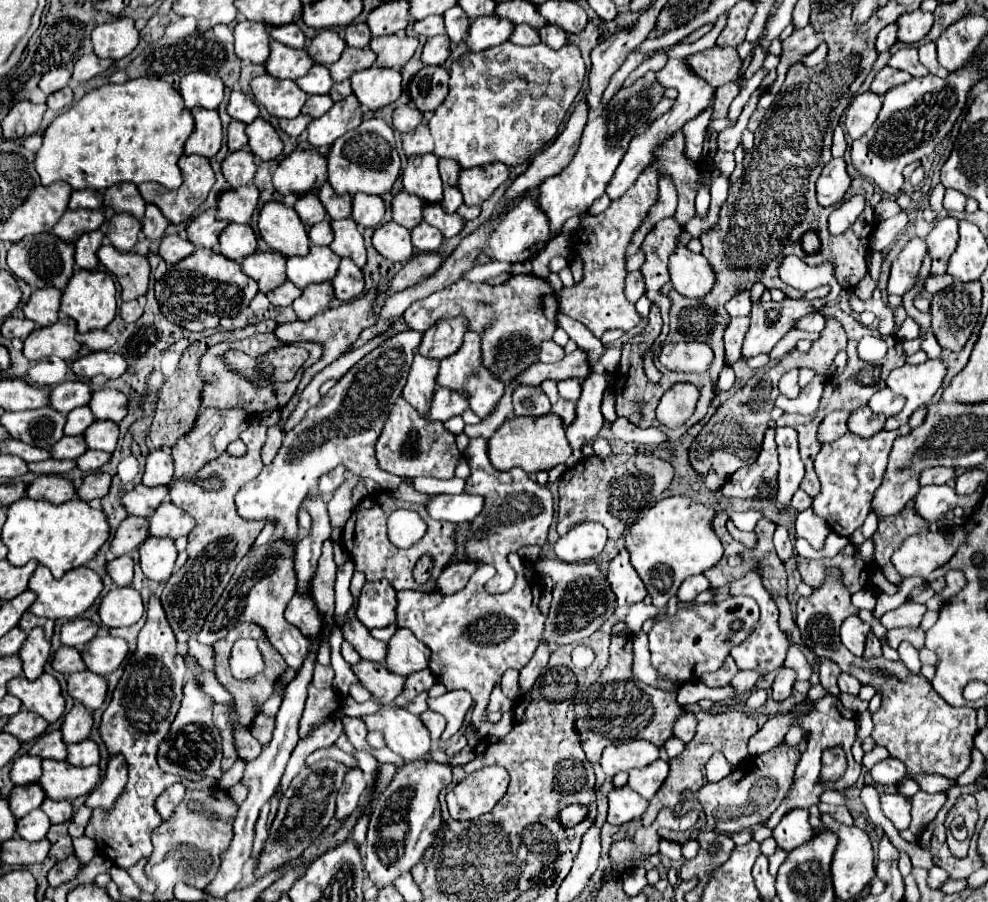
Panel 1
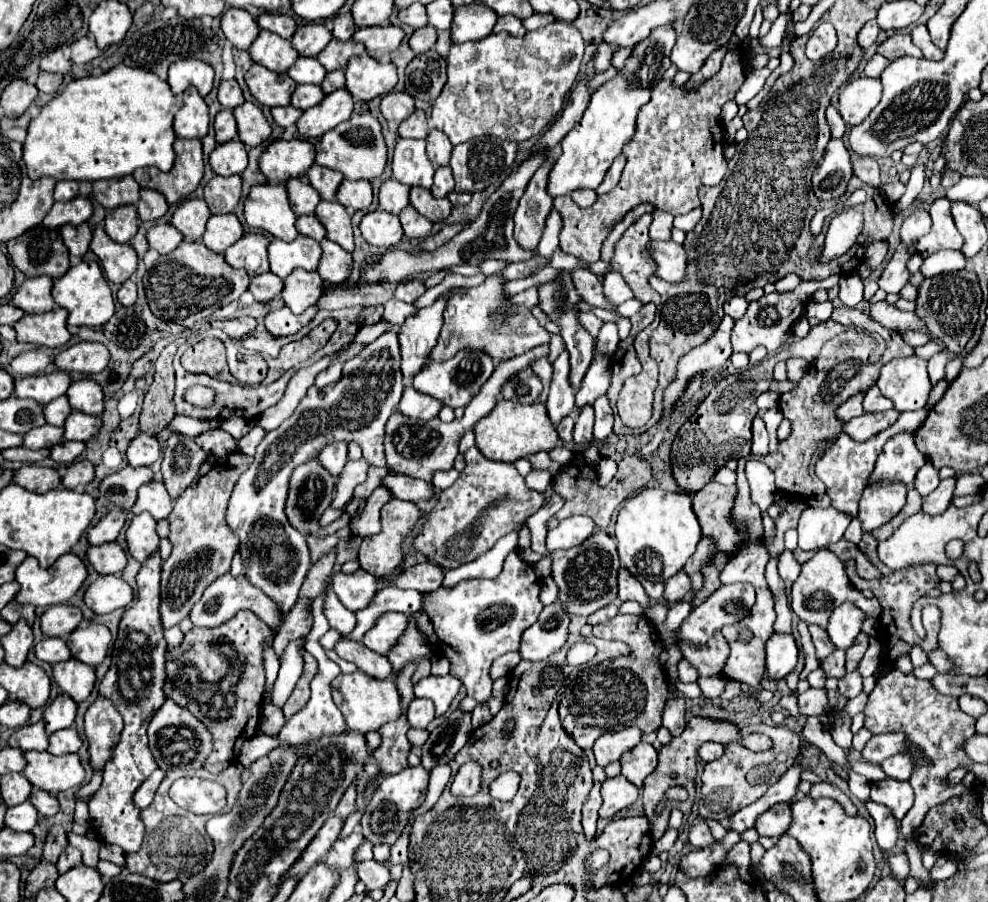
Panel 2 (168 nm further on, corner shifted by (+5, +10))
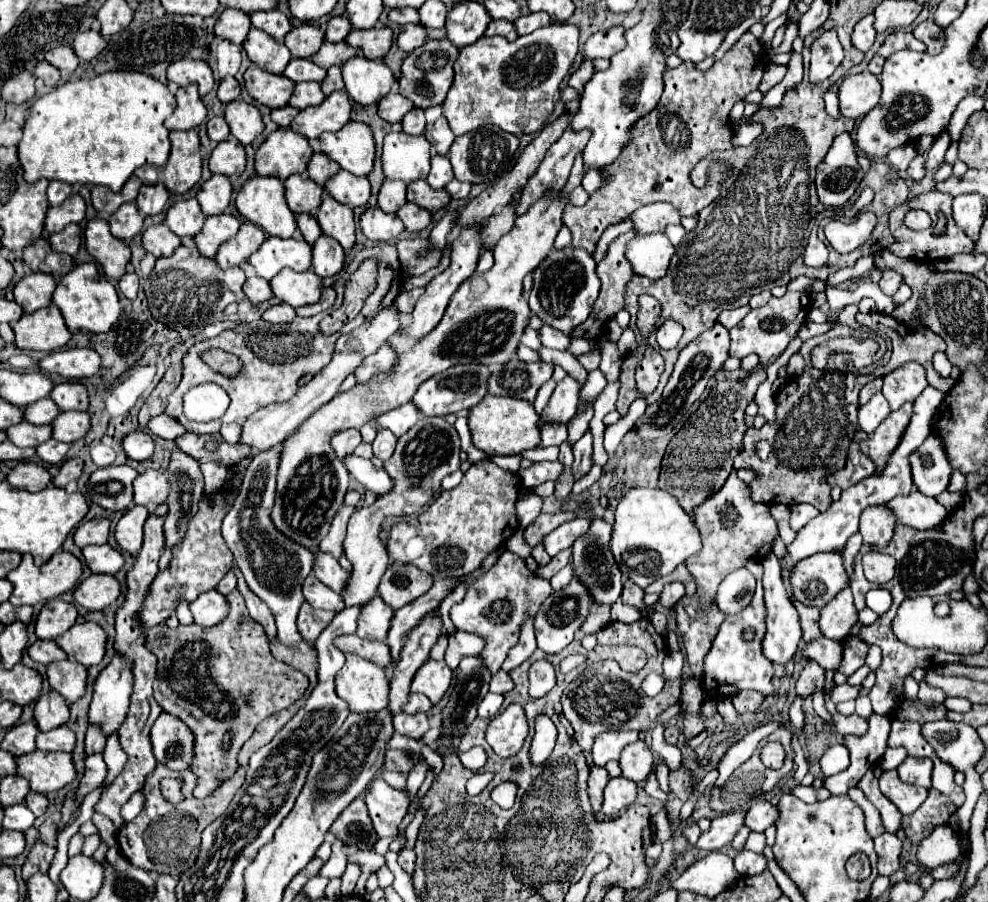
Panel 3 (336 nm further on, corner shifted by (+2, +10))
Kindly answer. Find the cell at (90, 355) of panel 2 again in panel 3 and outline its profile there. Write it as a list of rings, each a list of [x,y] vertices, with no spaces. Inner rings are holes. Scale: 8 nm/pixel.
[[[93,348],[57,350],[47,354],[39,366],[47,374],[61,374],[65,378],[87,378],[101,368],[101,356]]]

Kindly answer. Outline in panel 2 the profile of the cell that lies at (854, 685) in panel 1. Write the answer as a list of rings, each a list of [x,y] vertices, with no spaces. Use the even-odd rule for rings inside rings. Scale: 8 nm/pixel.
[[[834,650],[830,656],[826,656],[822,662],[820,662],[820,668],[824,670],[824,674],[830,678],[842,678],[846,674],[846,668],[844,668],[844,650]]]

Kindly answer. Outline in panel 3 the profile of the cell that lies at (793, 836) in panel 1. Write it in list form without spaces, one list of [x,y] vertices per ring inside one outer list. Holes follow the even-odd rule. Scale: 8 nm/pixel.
[[[755,802],[745,816],[745,826],[749,826],[753,832],[765,832],[769,826],[773,826],[779,818],[779,808],[771,802]]]

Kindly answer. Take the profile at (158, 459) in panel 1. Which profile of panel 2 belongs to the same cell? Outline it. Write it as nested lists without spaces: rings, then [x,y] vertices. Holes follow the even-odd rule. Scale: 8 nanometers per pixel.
[[[138,434],[128,450],[126,450],[126,460],[130,466],[152,466],[160,458],[160,444],[154,436],[148,434]]]

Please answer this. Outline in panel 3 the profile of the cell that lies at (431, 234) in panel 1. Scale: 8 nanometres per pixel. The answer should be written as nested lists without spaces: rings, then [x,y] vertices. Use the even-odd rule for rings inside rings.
[[[407,202],[403,208],[399,208],[397,216],[401,218],[401,222],[405,224],[405,230],[409,234],[419,234],[431,224],[431,214],[425,208],[411,204],[411,202]]]

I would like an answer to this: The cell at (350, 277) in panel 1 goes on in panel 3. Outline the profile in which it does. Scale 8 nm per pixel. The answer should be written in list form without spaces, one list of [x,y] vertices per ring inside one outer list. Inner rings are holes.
[[[321,236],[313,244],[313,270],[321,276],[337,276],[345,266],[345,250],[337,240],[329,236]]]

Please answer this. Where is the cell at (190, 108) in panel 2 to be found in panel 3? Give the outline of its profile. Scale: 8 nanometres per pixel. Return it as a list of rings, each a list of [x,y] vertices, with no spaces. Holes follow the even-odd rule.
[[[189,84],[177,90],[177,108],[165,126],[169,130],[195,130],[207,116],[207,108],[197,94],[197,84]]]

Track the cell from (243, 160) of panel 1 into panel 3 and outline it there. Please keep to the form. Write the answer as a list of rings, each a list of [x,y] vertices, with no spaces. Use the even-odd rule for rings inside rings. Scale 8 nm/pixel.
[[[229,138],[225,142],[219,142],[213,148],[213,154],[209,158],[209,170],[213,174],[225,174],[229,170],[229,176],[239,176],[245,170],[245,148],[239,140]]]

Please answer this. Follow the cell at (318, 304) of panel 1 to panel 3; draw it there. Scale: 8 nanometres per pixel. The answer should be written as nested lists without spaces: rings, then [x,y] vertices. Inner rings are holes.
[[[285,268],[271,280],[271,284],[273,294],[293,308],[315,304],[323,292],[323,282],[313,270],[293,272],[291,268]]]

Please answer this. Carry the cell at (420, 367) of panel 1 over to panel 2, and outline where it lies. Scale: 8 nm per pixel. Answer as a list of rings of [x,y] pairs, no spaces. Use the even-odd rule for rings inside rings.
[[[450,290],[444,292],[432,306],[420,308],[416,314],[408,316],[398,328],[404,376],[416,376],[416,372],[422,370],[426,356],[438,340],[442,328],[442,310],[446,306],[448,296]]]

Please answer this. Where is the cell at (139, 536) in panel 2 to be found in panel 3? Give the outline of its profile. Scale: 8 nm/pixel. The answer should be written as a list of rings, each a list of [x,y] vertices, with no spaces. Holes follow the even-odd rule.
[[[131,506],[123,518],[117,522],[115,526],[115,538],[117,544],[129,552],[129,554],[137,554],[143,546],[143,526],[149,518],[149,510],[145,506]]]

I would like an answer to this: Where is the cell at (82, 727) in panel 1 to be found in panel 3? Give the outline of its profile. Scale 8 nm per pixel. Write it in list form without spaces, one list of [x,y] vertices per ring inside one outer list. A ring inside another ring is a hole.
[[[55,690],[45,694],[45,696],[41,696],[37,700],[37,704],[35,704],[35,722],[37,722],[39,730],[59,728],[59,726],[67,724],[69,716],[71,716],[69,704]]]

